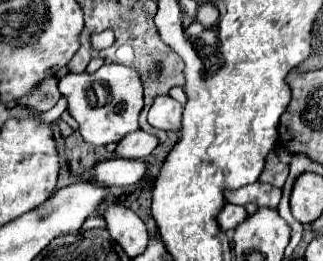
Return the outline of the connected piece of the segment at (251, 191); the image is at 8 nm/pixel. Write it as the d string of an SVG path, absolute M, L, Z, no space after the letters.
M254 182L248 186L242 186L238 190L226 192L226 200L232 204L240 204L246 206L250 202L254 202L256 206L264 206L264 208L278 208L280 200L282 200L282 190L272 186L272 184L264 184L264 182Z

